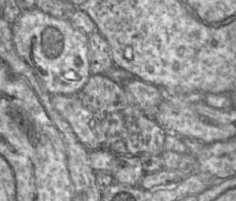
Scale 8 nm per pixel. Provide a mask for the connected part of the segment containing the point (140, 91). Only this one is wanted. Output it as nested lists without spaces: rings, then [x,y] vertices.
[[[135,77],[125,81],[121,86],[141,111],[149,119],[156,121],[159,105],[164,100],[160,88]]]

